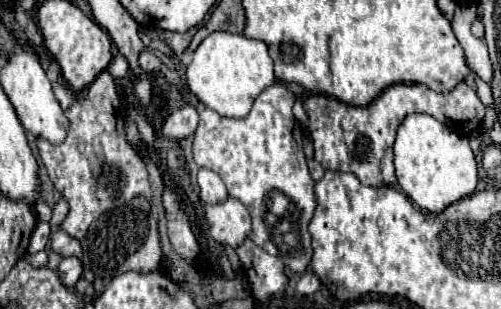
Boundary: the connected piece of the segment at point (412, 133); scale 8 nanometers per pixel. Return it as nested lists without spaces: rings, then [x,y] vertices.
[[[411,113],[401,121],[393,143],[393,155],[399,187],[429,213],[441,213],[449,205],[469,197],[477,187],[477,163],[469,139],[453,133],[427,113]]]

